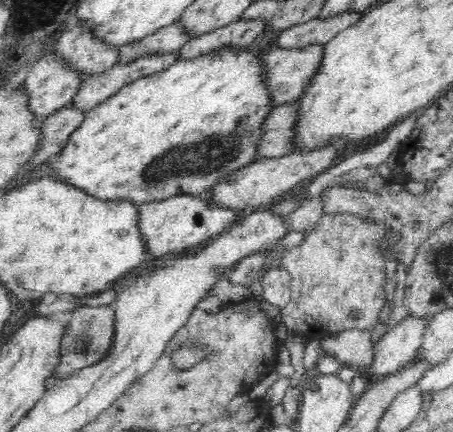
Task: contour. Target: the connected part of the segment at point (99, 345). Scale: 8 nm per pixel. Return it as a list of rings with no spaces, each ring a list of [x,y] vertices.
[[[44,292],[40,298],[40,304],[44,304],[44,308],[48,308],[48,312],[60,312],[60,316],[68,316],[68,320],[70,320],[69,329],[62,341],[64,356],[56,367],[55,375],[47,380],[47,387],[52,386],[54,378],[68,377],[74,371],[90,366],[100,358],[107,356],[112,332],[114,332],[114,327],[112,327],[115,314],[112,309],[113,305],[76,308],[76,298],[73,295],[64,294],[64,292]]]

